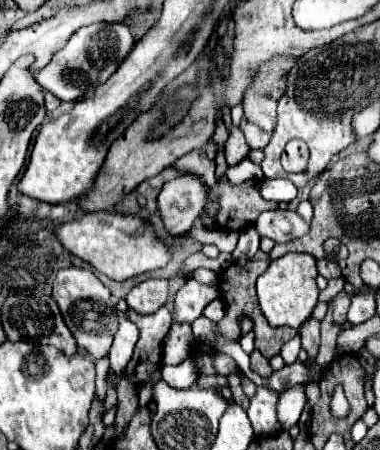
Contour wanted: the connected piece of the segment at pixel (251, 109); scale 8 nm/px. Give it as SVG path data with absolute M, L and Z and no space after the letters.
M278 58L276 62L268 62L268 66L256 74L256 82L252 82L248 94L244 96L242 106L246 120L260 126L268 134L276 128L276 102L284 94L286 76L294 64L294 58Z

